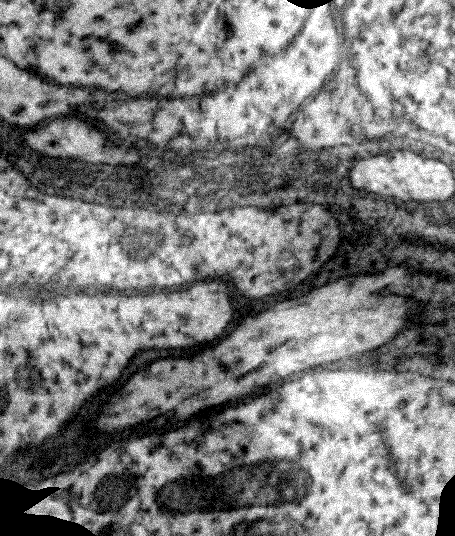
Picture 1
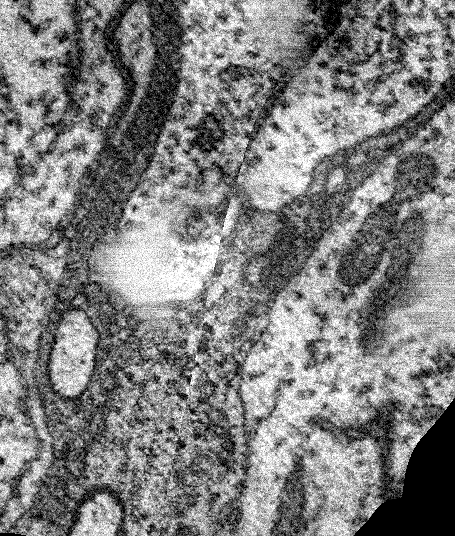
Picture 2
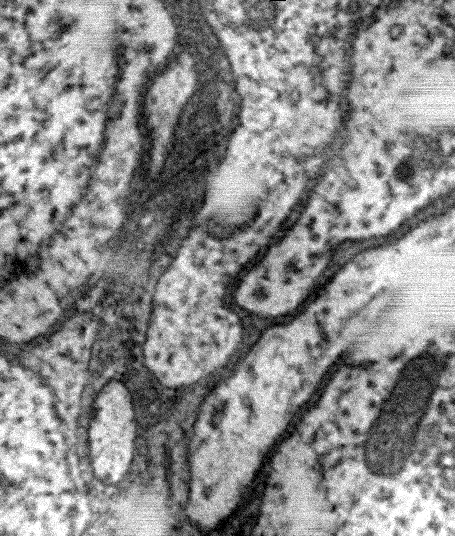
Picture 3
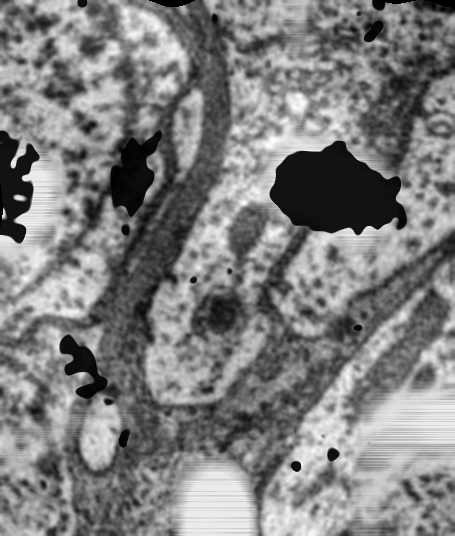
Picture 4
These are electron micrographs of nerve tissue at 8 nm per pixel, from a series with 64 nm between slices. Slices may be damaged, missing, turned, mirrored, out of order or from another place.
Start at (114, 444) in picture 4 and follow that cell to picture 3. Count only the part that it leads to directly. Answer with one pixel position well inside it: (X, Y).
(113, 429)

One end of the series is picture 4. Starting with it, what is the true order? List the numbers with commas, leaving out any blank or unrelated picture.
4, 2, 1, 3

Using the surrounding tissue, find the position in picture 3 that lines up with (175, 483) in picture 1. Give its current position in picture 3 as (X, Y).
(413, 359)

